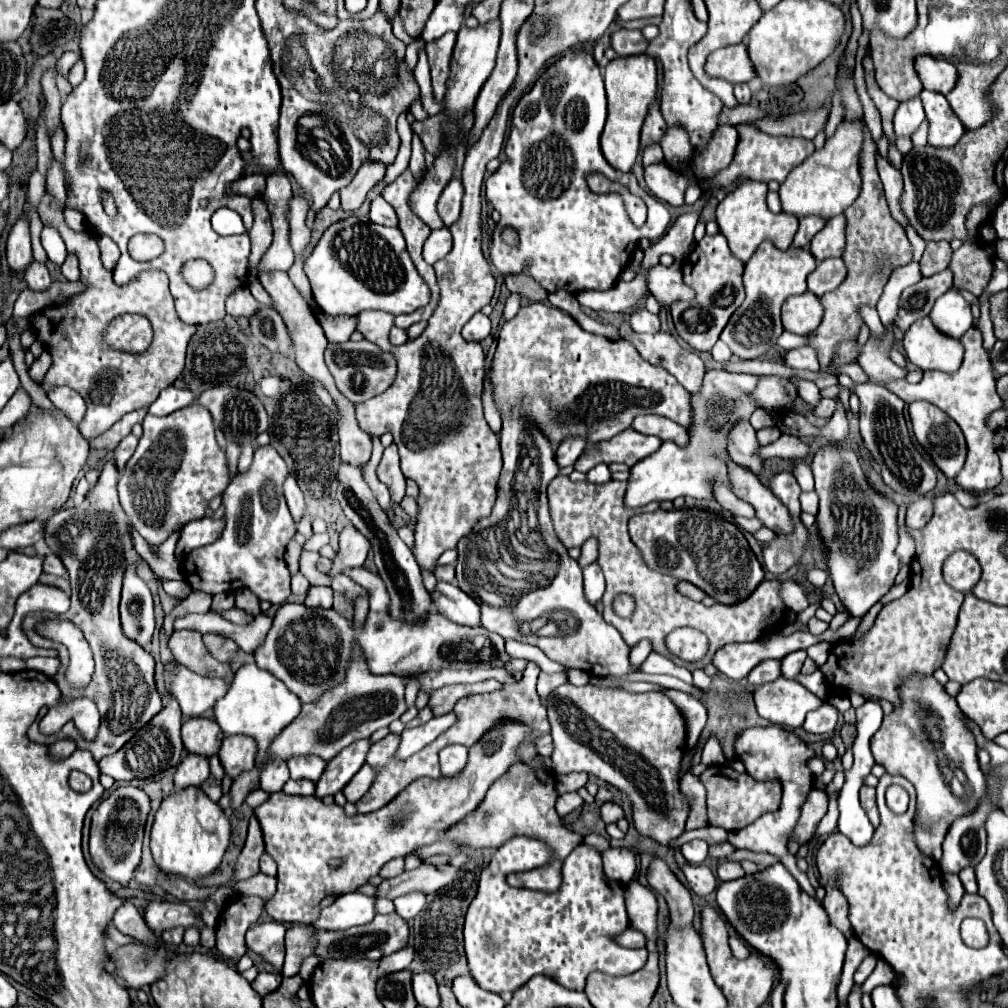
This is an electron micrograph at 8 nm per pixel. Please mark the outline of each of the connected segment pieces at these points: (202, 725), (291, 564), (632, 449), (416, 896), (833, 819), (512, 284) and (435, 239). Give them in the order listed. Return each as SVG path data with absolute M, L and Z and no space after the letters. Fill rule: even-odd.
M190 718L182 724L182 742L188 754L210 758L220 750L222 740L224 740L224 734L220 732L214 720Z
M290 540L290 544L286 546L286 564L288 564L288 568L290 568L292 574L298 570L300 550L302 550L302 546L300 546L296 540Z
M632 428L618 432L612 440L604 440L600 444L588 444L576 460L578 472L588 472L596 464L610 464L610 462L626 462L634 466L638 460L654 454L660 448L662 440L656 436L644 436Z
M410 892L394 900L394 910L400 918L412 920L424 908L424 904L426 904L426 896L422 892Z
M839 791L830 796L828 811L817 826L815 832L816 837L828 836L837 830L837 821L839 817L839 810L837 805L838 796Z
M522 270L518 274L506 274L504 282L506 282L510 292L518 292L518 294L534 300L534 302L542 302L548 296L548 292L530 276L528 270Z
M448 228L432 230L432 234L428 236L428 240L424 244L424 260L428 264L436 264L450 250L452 250L452 234L450 234L450 230Z

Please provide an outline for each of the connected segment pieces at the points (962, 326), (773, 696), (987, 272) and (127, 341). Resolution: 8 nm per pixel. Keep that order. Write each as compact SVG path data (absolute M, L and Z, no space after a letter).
M948 290L936 300L930 320L940 332L946 332L954 338L960 338L968 328L974 326L970 304L954 290Z
M786 678L758 686L754 690L754 702L762 718L792 730L800 728L806 714L822 704L822 700L808 692L800 682Z
M976 240L974 244L964 242L964 246L954 254L948 268L954 274L954 286L968 290L974 296L982 294L994 270L992 258L988 258L986 244L982 240Z
M122 314L110 322L106 338L106 342L118 350L144 352L152 342L152 328L150 322L138 314Z

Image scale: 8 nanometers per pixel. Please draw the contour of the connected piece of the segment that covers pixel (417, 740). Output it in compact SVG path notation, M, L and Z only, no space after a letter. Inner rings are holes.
M448 712L448 714L444 714L444 716L432 718L432 720L426 722L426 724L420 724L420 726L416 726L416 728L404 730L404 732L400 734L400 746L398 746L396 758L398 758L398 760L406 760L408 756L416 754L416 752L422 750L426 744L430 744L432 740L436 740L444 730L448 730L454 722L456 722L456 714L454 714L454 712Z

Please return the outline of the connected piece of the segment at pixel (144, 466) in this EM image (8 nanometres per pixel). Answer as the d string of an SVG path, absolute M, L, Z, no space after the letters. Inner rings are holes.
M198 402L176 410L174 414L164 416L164 418L147 414L142 426L144 426L144 436L140 438L134 456L128 460L120 476L118 496L132 526L140 532L140 536L150 546L156 546L158 542L164 542L180 526L202 518L206 514L208 502L226 490L230 482L230 474L226 466L226 454L220 450L214 438L212 416Z

